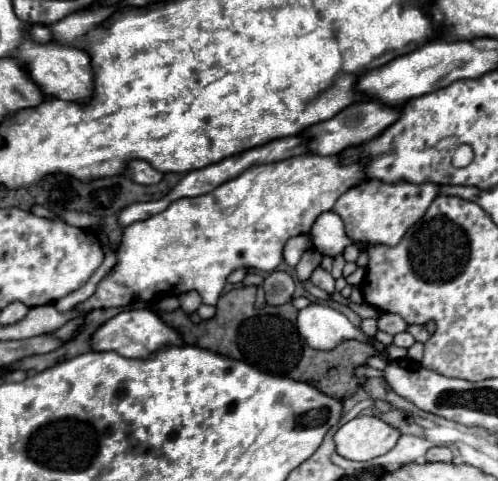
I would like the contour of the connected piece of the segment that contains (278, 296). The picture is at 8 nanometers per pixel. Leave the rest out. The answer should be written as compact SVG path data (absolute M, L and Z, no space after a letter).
M273 271L271 275L265 277L263 281L263 291L265 291L265 303L267 305L283 305L293 299L293 277L285 271Z

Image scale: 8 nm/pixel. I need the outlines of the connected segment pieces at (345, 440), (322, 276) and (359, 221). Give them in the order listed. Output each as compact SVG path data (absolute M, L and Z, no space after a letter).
M359 415L335 433L337 453L353 461L369 461L397 445L401 431L379 417Z
M317 267L315 273L311 275L311 283L317 285L317 287L321 287L321 289L327 291L327 293L337 293L337 289L335 289L335 279L331 277L331 273L327 273L327 271L321 269L321 267Z
M367 179L361 185L353 187L351 191L343 193L333 211L343 219L345 233L351 241L363 243L363 245L397 245L407 229L411 229L421 217L427 213L433 199L439 195L441 185L439 183L409 183L409 181L397 181L397 183L383 183L379 179Z

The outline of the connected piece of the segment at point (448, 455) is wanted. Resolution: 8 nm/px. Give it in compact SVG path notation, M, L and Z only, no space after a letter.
M431 447L427 451L425 459L427 461L445 461L445 463L449 463L453 459L453 453L451 453L449 447Z

